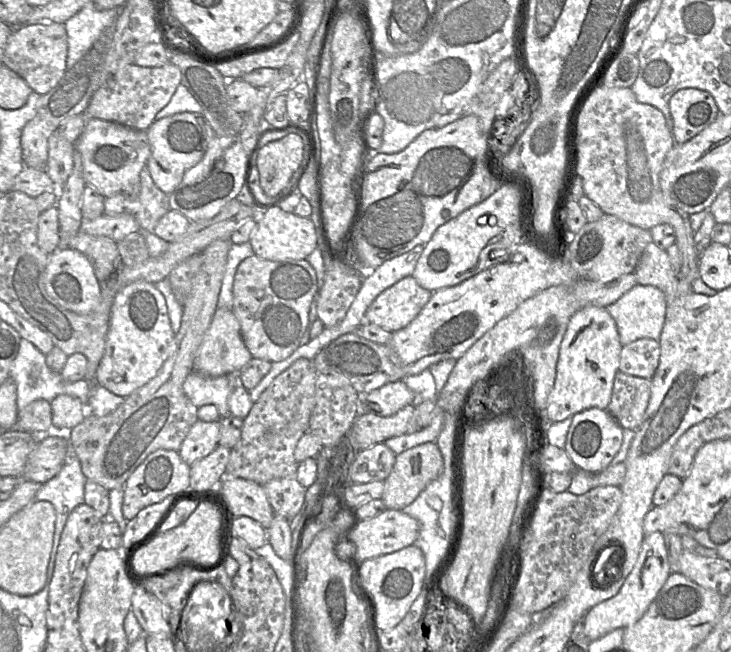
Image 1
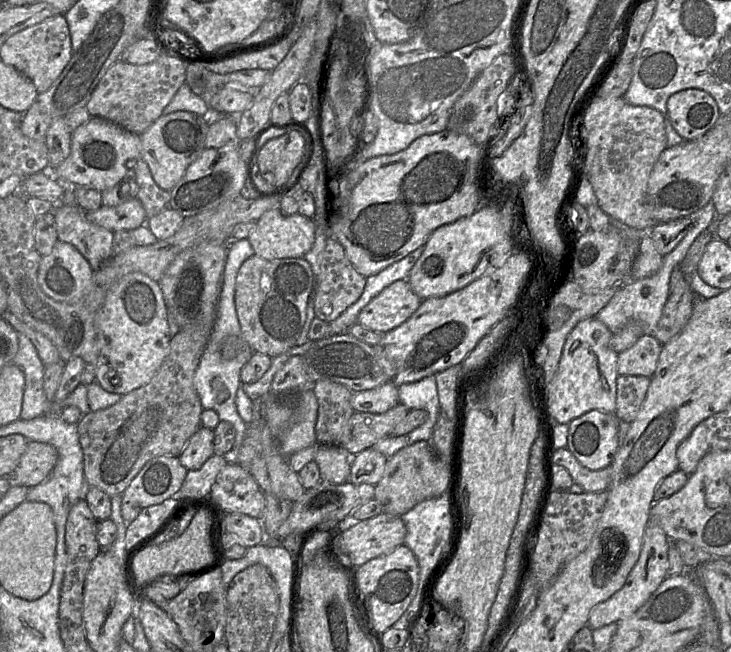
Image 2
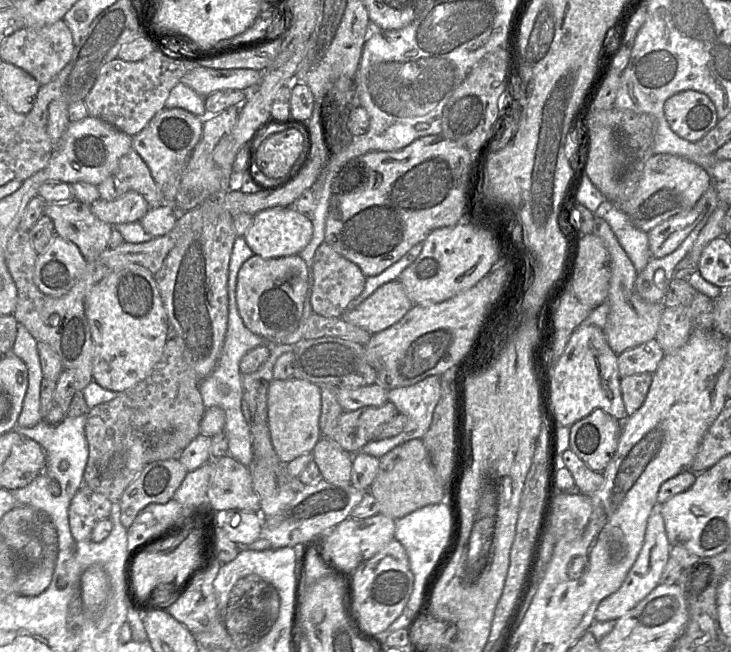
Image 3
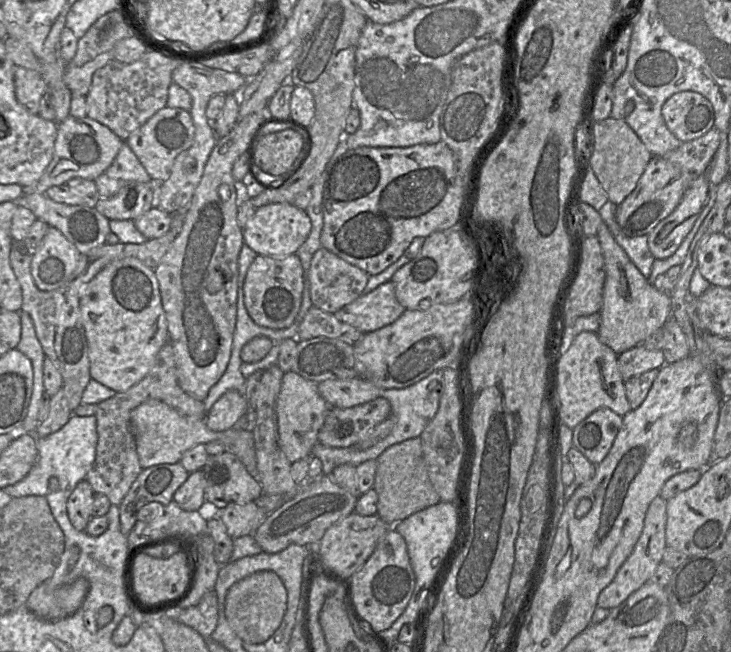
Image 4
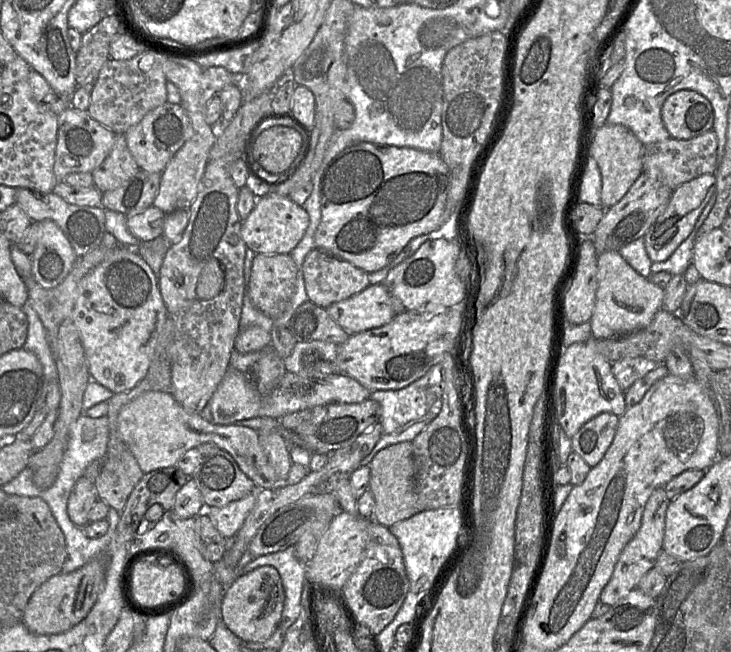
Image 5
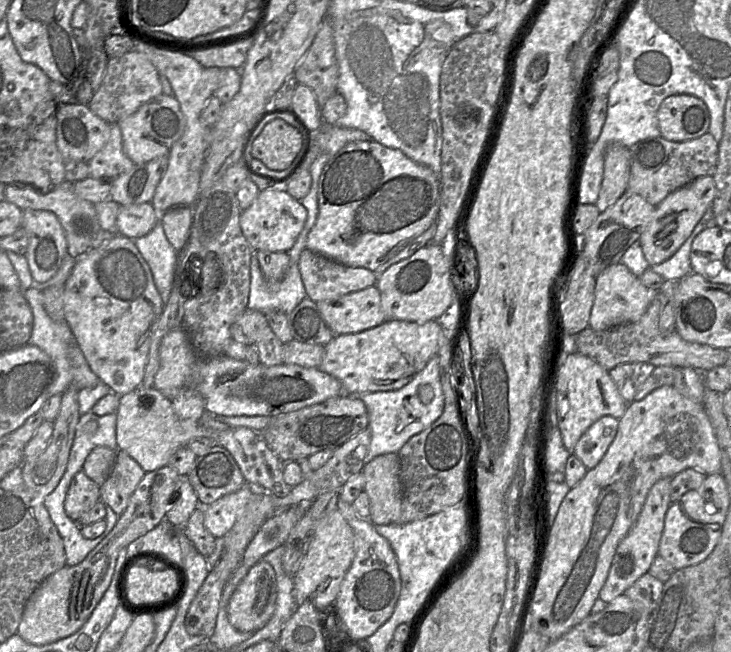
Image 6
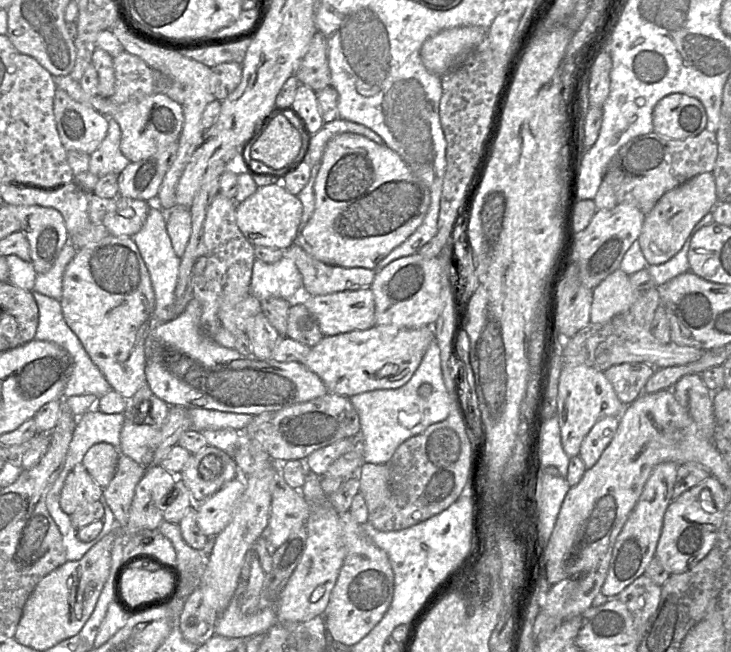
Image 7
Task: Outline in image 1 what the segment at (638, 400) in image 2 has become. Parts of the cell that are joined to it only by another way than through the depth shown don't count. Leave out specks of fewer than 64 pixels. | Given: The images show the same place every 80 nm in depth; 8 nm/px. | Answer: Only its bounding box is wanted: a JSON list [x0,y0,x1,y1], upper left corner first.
[606,372,651,430]

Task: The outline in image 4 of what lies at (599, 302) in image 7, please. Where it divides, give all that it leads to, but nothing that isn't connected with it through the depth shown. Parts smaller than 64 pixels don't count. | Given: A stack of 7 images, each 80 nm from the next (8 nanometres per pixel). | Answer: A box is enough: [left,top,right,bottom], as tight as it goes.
[597,222,671,354]

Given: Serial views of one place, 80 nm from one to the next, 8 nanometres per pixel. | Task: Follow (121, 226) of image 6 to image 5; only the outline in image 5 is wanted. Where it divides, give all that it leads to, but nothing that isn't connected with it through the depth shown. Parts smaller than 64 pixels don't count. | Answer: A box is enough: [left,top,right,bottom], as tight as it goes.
[127,205,166,242]

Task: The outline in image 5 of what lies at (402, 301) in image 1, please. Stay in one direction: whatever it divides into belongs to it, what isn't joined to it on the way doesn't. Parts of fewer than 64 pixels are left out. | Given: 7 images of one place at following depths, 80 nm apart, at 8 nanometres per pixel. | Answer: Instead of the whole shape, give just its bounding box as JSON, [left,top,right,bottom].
[326,284,397,335]

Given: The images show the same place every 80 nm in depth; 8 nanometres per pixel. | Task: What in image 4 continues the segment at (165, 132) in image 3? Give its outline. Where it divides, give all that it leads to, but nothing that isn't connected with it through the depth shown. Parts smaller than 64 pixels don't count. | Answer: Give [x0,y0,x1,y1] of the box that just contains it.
[126,106,195,183]

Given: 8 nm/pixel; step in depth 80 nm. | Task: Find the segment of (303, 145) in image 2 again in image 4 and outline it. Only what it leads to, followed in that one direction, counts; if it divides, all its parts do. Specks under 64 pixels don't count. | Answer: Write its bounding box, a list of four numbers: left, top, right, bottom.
[252,123,308,177]

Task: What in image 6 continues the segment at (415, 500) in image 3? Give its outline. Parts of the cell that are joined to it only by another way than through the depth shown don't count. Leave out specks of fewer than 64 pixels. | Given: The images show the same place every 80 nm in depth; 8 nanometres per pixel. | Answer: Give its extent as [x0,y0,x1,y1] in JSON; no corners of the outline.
[362,453,403,525]

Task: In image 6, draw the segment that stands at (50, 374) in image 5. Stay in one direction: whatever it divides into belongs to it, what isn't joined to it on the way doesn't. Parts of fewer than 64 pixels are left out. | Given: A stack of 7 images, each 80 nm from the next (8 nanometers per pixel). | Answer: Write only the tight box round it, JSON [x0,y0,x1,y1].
[23,286,101,395]

